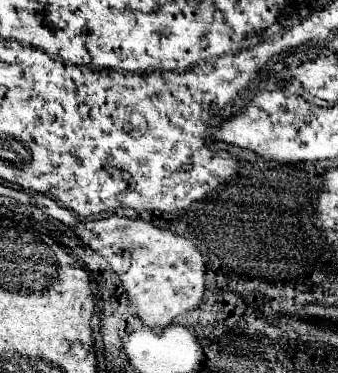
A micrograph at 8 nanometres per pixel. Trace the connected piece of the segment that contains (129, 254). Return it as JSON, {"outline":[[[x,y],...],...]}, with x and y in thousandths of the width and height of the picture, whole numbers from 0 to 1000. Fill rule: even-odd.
{"outline":[[[180,558],[180,574],[157,574],[157,584],[192,595],[204,611],[228,611],[228,633],[246,643],[246,654],[317,697],[376,783],[388,815],[382,836],[429,874],[488,879],[518,847],[589,820],[607,783],[607,708],[559,638],[470,617],[423,590],[352,579],[263,595],[222,584],[192,558]]]}

